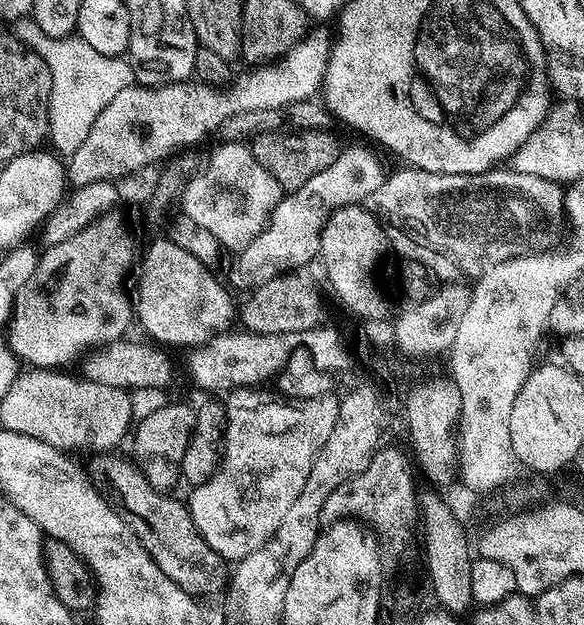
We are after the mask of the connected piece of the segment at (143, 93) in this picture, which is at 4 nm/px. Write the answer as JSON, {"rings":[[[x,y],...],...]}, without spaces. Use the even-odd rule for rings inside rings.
{"rings":[[[327,26],[312,27],[304,38],[297,42],[279,61],[260,67],[257,71],[249,72],[234,81],[230,87],[229,96],[219,95],[216,89],[196,81],[174,82],[171,86],[146,88],[134,84],[115,96],[111,104],[107,104],[96,117],[79,148],[68,155],[67,182],[70,187],[78,188],[96,182],[112,182],[128,173],[133,173],[144,166],[154,166],[164,163],[165,159],[186,149],[196,147],[217,125],[236,117],[243,112],[262,109],[286,109],[290,104],[298,101],[310,100],[316,97],[324,85],[327,64],[334,43],[333,31]]]}

